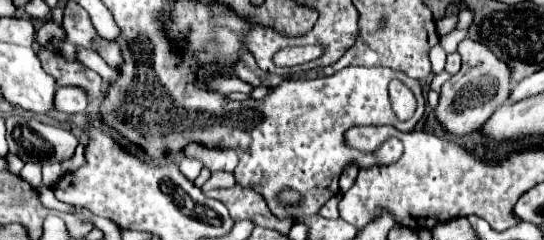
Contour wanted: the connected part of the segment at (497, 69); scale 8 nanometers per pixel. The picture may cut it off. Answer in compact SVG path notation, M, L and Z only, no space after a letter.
M463 39L459 43L459 53L463 57L463 65L457 75L443 83L441 99L435 113L449 133L465 135L485 125L485 121L495 113L495 109L509 99L511 73L505 61L501 61L493 51L485 49L485 45L479 45L473 39Z

